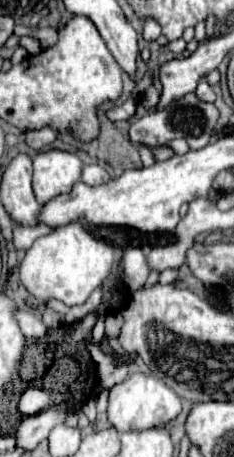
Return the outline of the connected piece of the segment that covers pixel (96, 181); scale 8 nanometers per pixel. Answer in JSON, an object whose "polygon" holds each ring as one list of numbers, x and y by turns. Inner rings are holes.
{"polygon":[[85,165,85,167,83,167,81,181,87,183,87,185,103,185,103,183,107,183,109,179,111,179,109,173,107,173,103,167,99,167,99,165]]}

